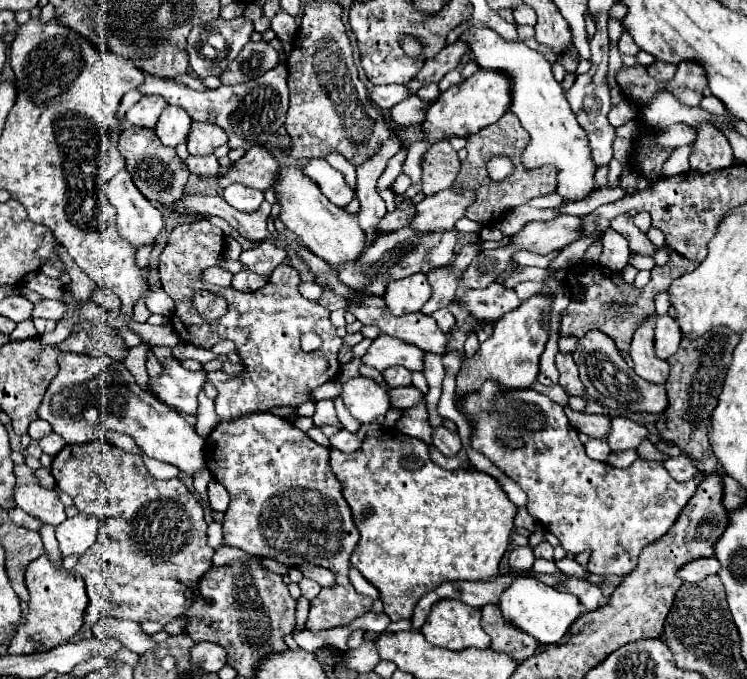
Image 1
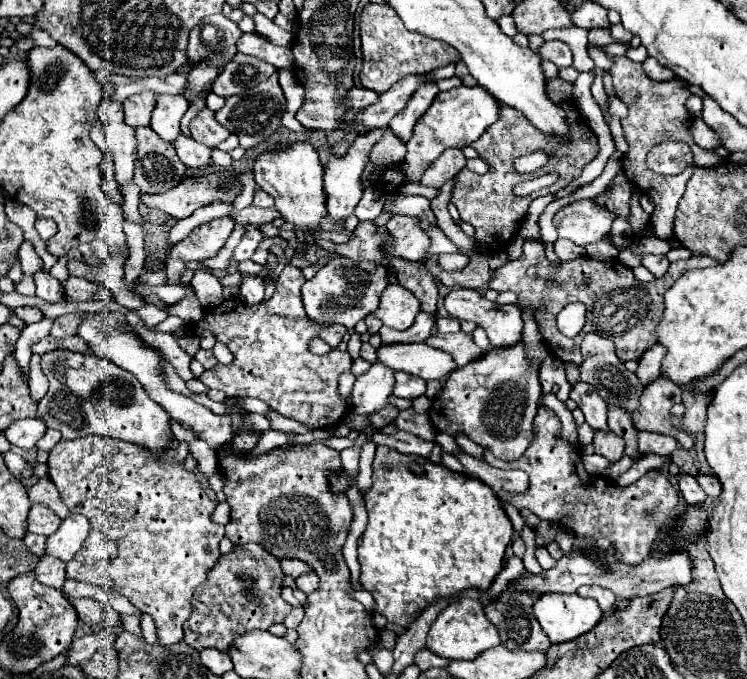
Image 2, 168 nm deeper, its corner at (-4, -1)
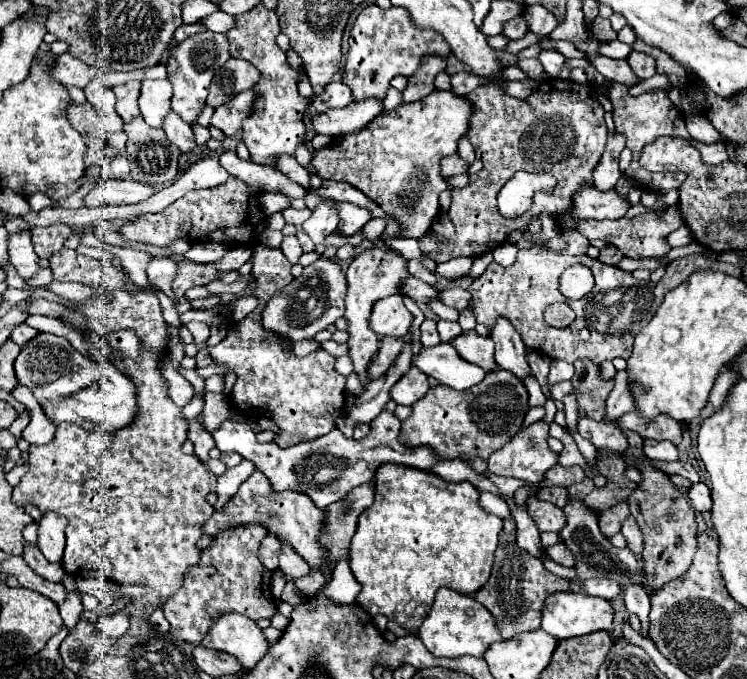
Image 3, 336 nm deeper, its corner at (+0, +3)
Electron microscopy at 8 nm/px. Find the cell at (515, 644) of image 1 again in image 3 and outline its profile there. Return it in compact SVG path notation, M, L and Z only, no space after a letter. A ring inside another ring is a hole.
M501 542L495 552L493 572L487 584L477 590L475 600L481 602L491 616L497 620L497 628L503 636L503 640L511 640L519 632L533 632L541 628L541 606L547 596L553 592L565 592L571 590L569 584L553 574L549 574L543 568L543 562L539 558L529 556L527 552L519 550L515 542Z

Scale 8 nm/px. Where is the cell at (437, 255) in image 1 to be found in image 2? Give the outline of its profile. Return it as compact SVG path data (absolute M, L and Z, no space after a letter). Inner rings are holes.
M343 256L331 258L311 280L307 280L301 288L303 308L309 320L331 326L343 324L345 328L353 328L359 320L373 314L379 306L379 296L387 288L387 280L383 280L383 272L375 272L371 262L355 264Z

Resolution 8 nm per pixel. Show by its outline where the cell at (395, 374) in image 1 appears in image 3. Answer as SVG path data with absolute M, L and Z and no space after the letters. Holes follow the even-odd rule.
M411 366L409 372L403 374L399 382L391 388L391 398L397 404L413 406L419 398L427 394L427 390L429 390L429 378L423 372L419 372L415 366Z

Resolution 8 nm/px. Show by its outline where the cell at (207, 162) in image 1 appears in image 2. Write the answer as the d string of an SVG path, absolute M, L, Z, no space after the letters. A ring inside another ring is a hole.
M179 134L173 144L177 150L177 156L183 160L185 166L201 170L201 168L207 168L211 164L211 148L207 148L205 144L199 144L191 136Z

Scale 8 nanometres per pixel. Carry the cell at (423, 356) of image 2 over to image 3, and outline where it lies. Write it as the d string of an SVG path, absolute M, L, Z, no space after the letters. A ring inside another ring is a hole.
M443 342L431 348L421 348L419 354L413 356L413 364L439 384L451 386L455 390L467 390L473 384L479 384L479 380L485 376L479 366L467 364L451 344Z

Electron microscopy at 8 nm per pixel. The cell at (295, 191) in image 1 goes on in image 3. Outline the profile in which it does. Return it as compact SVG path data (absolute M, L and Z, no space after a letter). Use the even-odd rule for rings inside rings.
M263 4L253 10L237 16L237 24L227 32L231 44L231 56L243 58L259 68L261 80L255 84L255 92L259 94L259 102L255 104L255 112L243 122L243 142L251 152L251 160L255 164L275 168L275 160L279 154L295 154L295 150L307 142L307 126L303 122L309 100L299 96L297 92L297 72L287 64L285 52L275 44L279 34L279 20L273 10L267 10Z

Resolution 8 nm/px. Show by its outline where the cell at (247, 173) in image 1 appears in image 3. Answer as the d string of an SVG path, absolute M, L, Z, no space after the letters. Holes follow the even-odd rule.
M131 178L107 180L85 196L85 206L97 208L105 204L137 204L139 200L147 200L151 194L155 194L155 190L155 186L139 184Z

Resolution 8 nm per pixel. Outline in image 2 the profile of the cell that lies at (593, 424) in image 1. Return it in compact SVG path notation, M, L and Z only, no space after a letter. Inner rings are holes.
M595 432L593 446L595 446L595 454L605 456L611 464L617 462L617 460L621 460L623 450L625 450L623 438L615 436L613 432L603 432L603 436L599 436L599 432Z

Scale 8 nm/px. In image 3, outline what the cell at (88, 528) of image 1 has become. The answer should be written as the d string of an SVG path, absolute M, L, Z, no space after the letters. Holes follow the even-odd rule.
M45 512L43 518L39 520L37 548L49 562L61 564L65 550L65 528L67 528L67 518L59 516L57 512Z

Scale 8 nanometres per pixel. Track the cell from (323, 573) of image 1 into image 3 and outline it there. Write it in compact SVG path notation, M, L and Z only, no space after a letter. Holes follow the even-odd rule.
M267 534L265 540L261 542L261 548L259 548L259 560L263 562L263 566L267 570L277 570L277 558L279 558L279 548L281 548L281 542L273 536L273 534Z

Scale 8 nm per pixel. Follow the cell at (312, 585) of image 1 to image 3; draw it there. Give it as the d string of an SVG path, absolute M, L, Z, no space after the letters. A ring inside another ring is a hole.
M283 544L281 548L281 556L279 556L279 570L283 570L287 576L291 576L293 580L303 578L309 574L309 566L305 564L303 558L299 558L299 554L295 556L295 552Z

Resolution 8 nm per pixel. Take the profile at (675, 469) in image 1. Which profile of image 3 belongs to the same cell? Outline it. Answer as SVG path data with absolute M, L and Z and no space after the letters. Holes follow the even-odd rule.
M703 482L689 486L687 488L687 498L689 498L689 502L693 504L695 510L699 510L699 512L709 512L711 510L711 504L713 504L711 502L711 490Z

